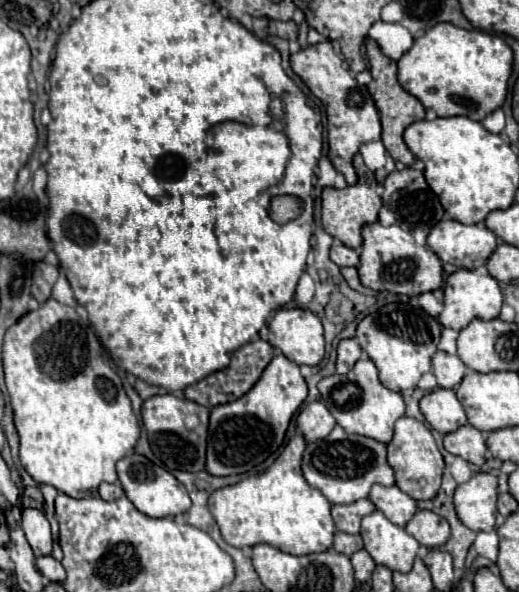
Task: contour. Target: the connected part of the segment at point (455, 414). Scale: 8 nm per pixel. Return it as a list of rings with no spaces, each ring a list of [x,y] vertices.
[[[435,388],[433,392],[429,392],[421,398],[419,408],[421,408],[425,420],[431,424],[431,428],[435,428],[437,432],[443,432],[443,434],[455,432],[459,426],[467,424],[465,410],[453,390]]]

